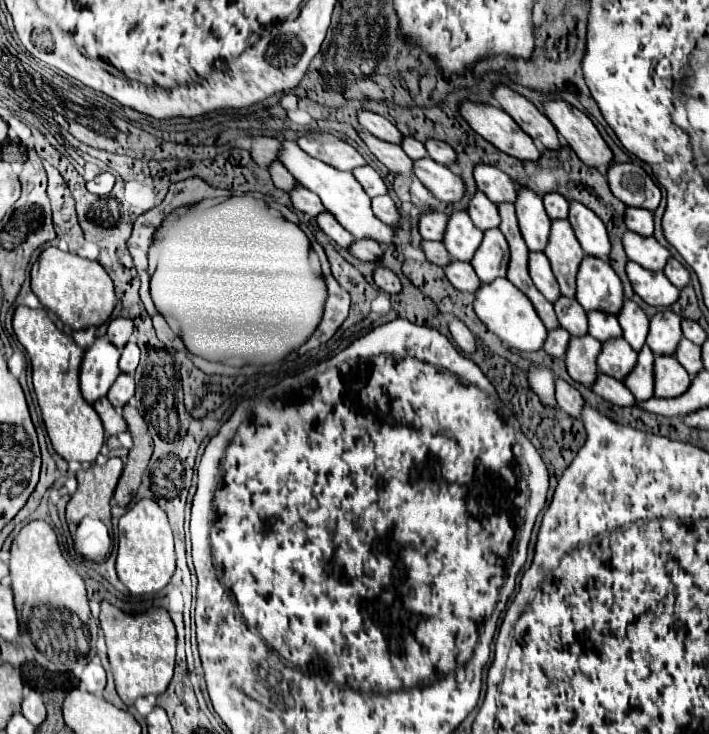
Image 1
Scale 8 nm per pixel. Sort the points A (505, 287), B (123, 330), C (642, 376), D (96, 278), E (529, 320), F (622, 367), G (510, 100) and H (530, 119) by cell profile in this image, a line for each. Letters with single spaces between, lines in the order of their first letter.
A E
B
C
D
F
G H

